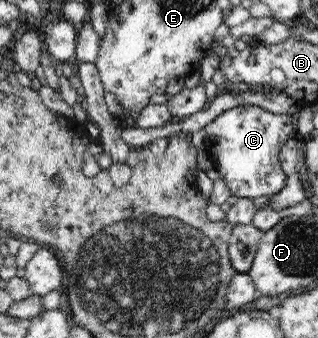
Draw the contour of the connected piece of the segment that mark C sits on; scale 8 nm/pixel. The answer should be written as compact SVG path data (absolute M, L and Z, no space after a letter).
M238 105L229 108L205 126L207 132L208 152L214 152L215 164L228 188L238 197L258 198L258 196L273 196L282 190L289 179L284 174L279 163L279 154L286 141L296 134L296 116L268 112L258 105Z

